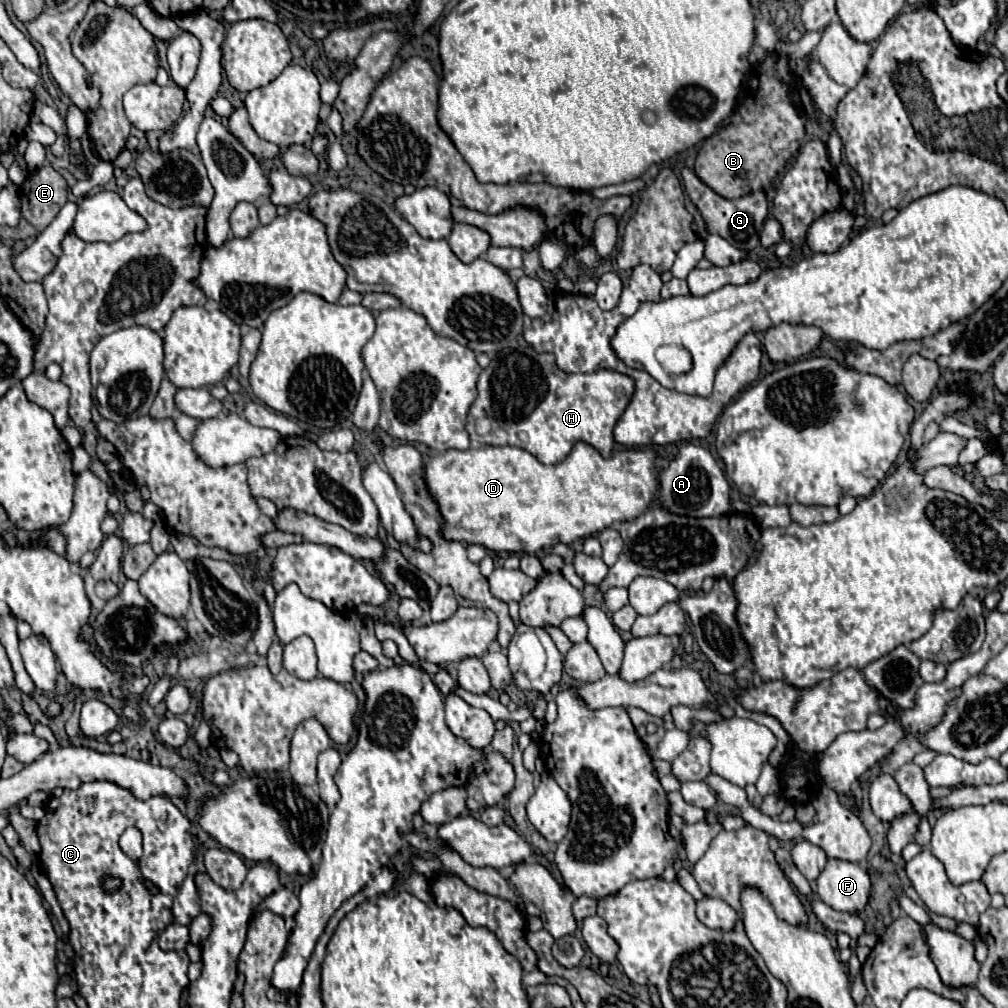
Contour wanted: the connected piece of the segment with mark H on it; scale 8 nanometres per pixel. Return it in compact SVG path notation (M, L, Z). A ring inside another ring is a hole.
M510 348L508 352L500 352L488 368L484 368L478 376L478 396L468 410L466 430L472 440L490 444L490 446L516 446L528 450L542 464L558 464L562 462L576 442L586 442L594 446L604 458L612 456L614 450L614 426L618 418L624 414L630 398L634 394L634 378L614 372L614 370L598 370L592 374L564 374L556 368L552 354L538 354L534 348ZM486 416L492 422L492 432L486 436L478 436L474 432L474 422Z

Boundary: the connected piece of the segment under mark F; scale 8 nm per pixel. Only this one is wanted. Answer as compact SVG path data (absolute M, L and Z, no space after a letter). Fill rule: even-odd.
M828 860L816 884L818 898L840 912L862 912L870 898L870 876L848 860Z

